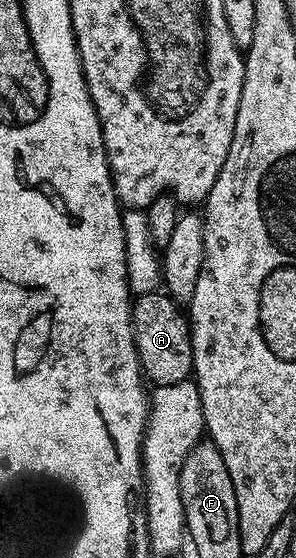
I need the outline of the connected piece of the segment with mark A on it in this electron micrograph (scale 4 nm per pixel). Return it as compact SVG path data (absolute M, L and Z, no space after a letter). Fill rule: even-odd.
M167 292L141 293L132 302L132 334L140 368L153 386L189 380L192 373L192 330L185 310Z

